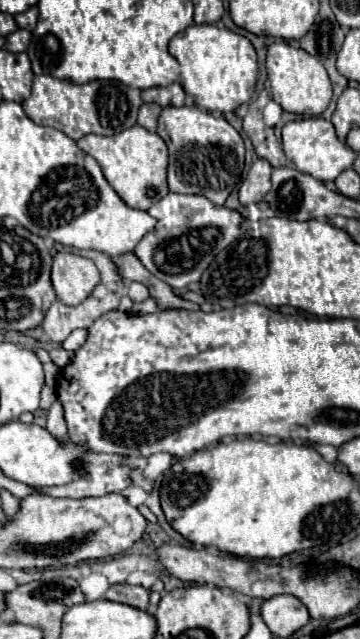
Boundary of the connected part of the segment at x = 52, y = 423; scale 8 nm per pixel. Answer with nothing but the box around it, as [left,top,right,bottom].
[46,400,68,440]

